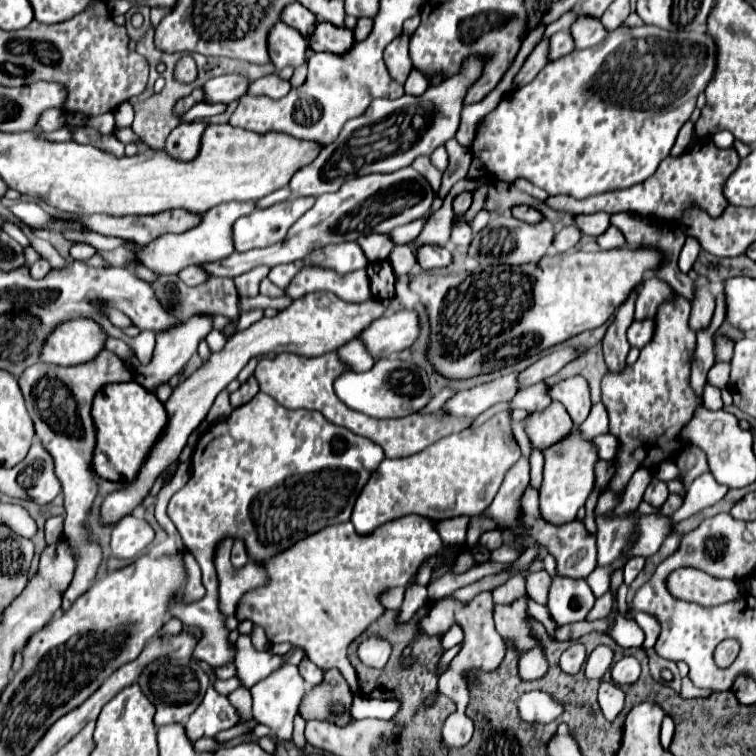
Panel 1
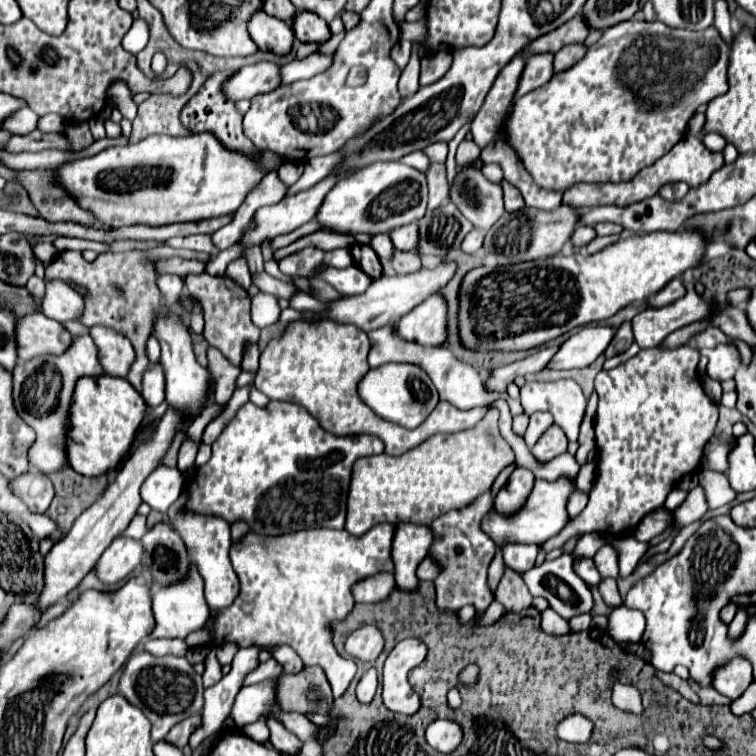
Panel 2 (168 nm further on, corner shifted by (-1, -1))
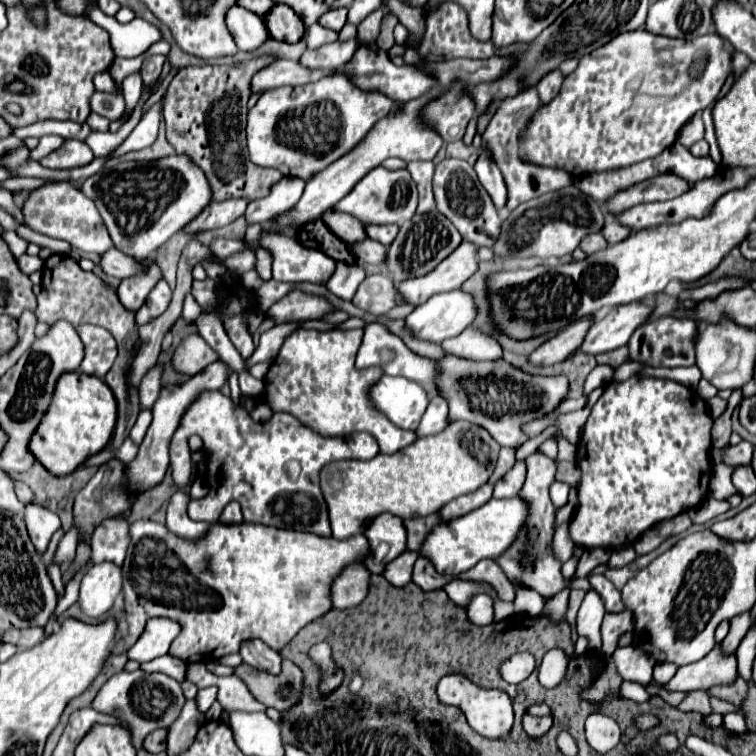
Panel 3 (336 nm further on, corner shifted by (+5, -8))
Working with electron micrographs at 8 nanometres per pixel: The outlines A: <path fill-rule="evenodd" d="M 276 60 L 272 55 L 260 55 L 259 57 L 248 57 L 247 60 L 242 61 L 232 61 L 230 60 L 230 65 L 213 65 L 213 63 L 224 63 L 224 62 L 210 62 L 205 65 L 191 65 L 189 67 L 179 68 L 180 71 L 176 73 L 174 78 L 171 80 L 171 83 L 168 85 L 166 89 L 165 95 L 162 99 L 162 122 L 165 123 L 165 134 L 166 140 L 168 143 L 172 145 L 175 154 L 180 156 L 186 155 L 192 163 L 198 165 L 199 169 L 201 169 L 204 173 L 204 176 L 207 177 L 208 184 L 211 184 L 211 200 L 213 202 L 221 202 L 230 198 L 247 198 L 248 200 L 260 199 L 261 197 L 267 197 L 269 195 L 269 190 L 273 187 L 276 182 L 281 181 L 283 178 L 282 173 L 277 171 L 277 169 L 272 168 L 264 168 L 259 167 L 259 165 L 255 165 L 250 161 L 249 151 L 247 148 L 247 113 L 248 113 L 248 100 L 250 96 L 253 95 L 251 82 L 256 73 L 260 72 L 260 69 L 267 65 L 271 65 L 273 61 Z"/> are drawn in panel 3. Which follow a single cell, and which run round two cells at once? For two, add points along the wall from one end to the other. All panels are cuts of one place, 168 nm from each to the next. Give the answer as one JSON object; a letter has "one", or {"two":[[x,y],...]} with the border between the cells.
{"A":"one"}

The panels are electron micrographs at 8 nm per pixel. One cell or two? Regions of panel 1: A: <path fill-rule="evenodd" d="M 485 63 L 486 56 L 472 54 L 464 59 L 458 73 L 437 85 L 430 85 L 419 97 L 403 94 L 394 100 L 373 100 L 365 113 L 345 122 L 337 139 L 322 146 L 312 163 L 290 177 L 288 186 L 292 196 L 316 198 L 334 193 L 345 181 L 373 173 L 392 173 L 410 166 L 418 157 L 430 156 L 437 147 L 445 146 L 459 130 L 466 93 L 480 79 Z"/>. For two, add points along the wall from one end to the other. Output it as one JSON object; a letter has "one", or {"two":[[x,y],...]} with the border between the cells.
{"A":"one"}

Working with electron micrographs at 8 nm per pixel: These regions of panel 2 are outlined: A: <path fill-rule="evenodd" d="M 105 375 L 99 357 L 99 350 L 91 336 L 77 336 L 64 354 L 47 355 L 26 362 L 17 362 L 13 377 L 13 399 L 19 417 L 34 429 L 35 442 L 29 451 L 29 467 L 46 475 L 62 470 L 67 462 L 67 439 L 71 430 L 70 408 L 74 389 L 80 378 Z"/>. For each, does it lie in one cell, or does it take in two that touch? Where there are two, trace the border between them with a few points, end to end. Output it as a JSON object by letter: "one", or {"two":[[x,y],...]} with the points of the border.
{"A":"one"}

